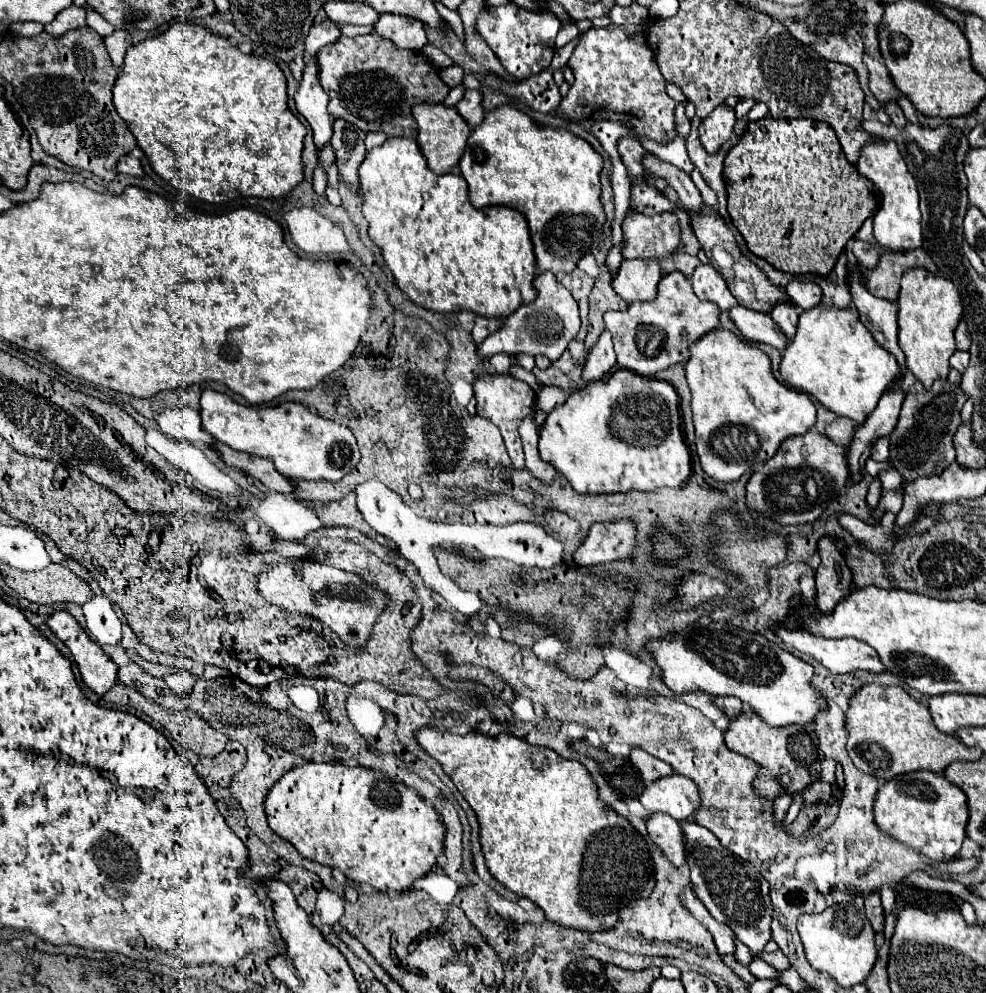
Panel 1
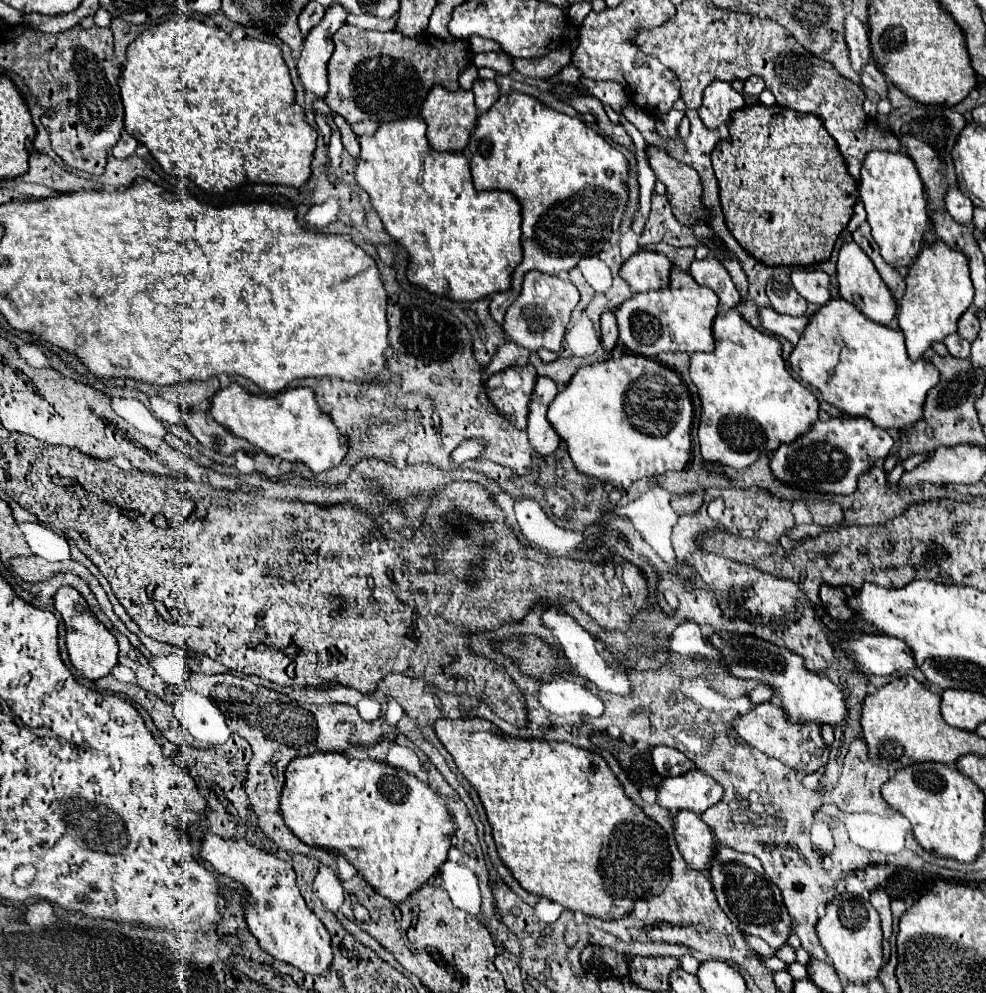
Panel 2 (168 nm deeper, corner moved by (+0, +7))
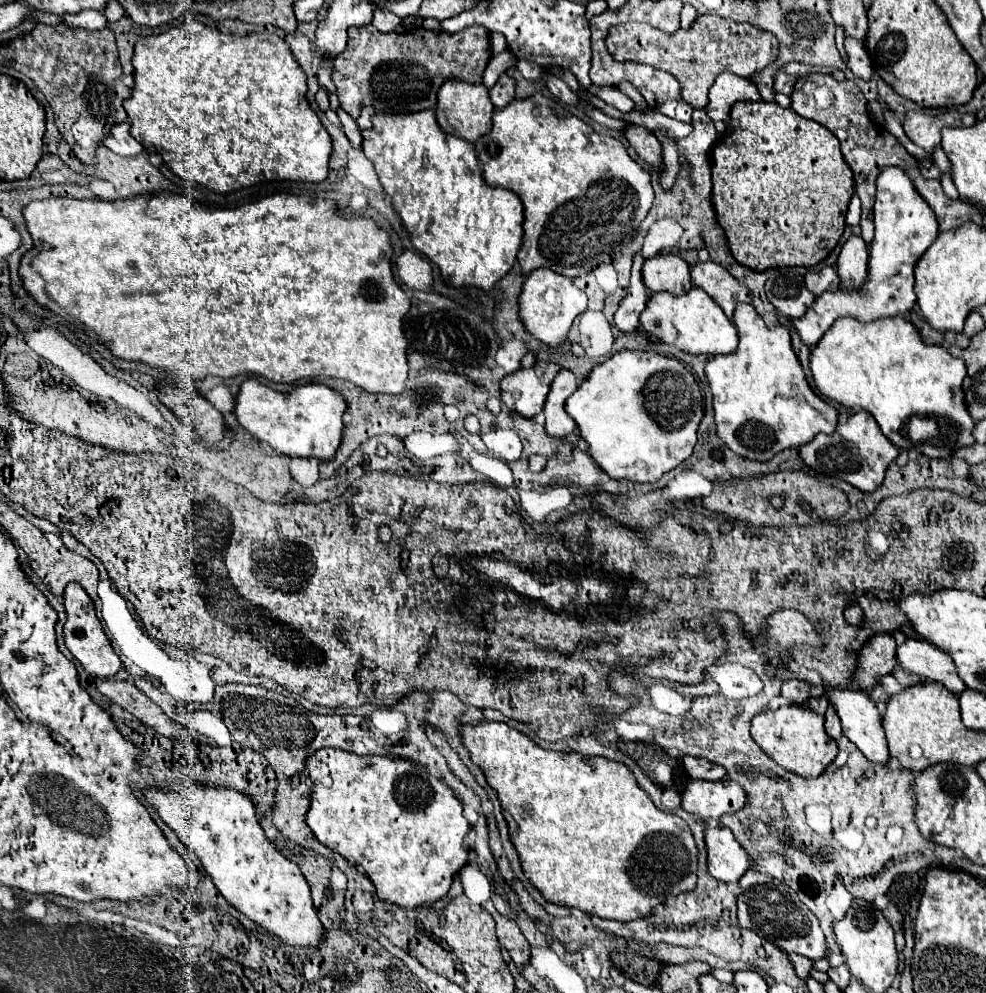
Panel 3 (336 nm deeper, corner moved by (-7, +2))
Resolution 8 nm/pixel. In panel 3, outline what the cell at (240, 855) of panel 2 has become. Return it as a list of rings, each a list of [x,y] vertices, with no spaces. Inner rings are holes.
[[[182,785],[178,791],[162,791],[162,789],[148,789],[146,799],[156,807],[162,821],[174,829],[174,833],[180,837],[180,841],[200,859],[204,871],[212,877],[214,885],[222,893],[222,897],[236,907],[242,915],[246,915],[250,921],[266,929],[270,935],[276,935],[284,945],[290,947],[302,947],[302,949],[318,949],[324,943],[324,927],[318,919],[318,915],[312,909],[310,899],[310,887],[300,873],[300,869],[288,861],[284,855],[280,855],[272,843],[266,839],[258,817],[254,813],[254,805],[250,797],[228,791],[228,789],[206,789],[196,785]]]

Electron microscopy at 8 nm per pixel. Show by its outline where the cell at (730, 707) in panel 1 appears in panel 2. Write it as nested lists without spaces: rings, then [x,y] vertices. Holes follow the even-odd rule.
[[[757,686],[749,692],[749,698],[753,700],[753,704],[761,704],[761,702],[767,702],[773,698],[773,690],[765,688],[765,686]]]

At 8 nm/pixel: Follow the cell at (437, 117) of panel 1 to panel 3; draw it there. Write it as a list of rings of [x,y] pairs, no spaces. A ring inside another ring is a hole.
[[[446,81],[438,91],[436,119],[440,129],[444,133],[466,139],[470,143],[474,143],[478,137],[482,137],[486,131],[492,129],[492,111],[494,111],[494,105],[484,85],[468,85],[464,81]]]

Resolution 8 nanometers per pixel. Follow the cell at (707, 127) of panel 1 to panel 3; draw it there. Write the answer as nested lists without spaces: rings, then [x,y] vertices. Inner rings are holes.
[[[722,73],[710,87],[706,113],[712,121],[728,121],[732,105],[740,101],[760,101],[754,83],[734,73]]]

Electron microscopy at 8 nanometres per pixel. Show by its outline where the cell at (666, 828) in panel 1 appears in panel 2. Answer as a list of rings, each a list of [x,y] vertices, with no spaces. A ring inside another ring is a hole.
[[[681,810],[675,816],[675,840],[681,856],[691,868],[709,872],[709,864],[713,862],[717,850],[717,840],[701,816]]]

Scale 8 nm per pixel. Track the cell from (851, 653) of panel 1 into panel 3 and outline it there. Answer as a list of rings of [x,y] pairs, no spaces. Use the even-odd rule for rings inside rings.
[[[906,639],[896,649],[896,661],[904,671],[926,677],[928,681],[942,683],[952,693],[962,693],[966,689],[966,685],[956,677],[952,661],[948,661],[948,657],[944,657],[944,653],[938,649],[932,649],[932,645],[926,641]]]

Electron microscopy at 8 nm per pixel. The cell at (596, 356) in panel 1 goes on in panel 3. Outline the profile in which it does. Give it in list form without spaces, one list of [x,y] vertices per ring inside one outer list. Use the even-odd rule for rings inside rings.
[[[638,251],[632,259],[632,277],[630,277],[630,287],[628,287],[628,295],[622,299],[616,315],[614,315],[614,323],[616,329],[622,333],[632,333],[638,327],[638,317],[646,307],[648,295],[646,295],[646,287],[640,281],[640,269],[642,269],[642,253]]]

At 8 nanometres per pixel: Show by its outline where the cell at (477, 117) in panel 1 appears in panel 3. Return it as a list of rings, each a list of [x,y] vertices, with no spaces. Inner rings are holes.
[[[506,73],[500,75],[496,85],[490,89],[490,99],[492,99],[496,111],[504,109],[514,99],[514,79]]]

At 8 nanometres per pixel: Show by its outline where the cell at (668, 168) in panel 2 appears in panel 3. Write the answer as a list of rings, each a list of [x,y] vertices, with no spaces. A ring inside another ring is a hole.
[[[632,125],[632,127],[628,127],[628,131],[626,131],[624,137],[632,145],[632,149],[638,153],[638,157],[642,157],[646,163],[650,163],[656,171],[664,171],[662,143],[656,139],[654,133],[650,133],[644,127]]]

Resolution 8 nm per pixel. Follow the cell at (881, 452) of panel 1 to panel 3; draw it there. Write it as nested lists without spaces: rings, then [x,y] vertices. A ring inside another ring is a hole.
[[[864,411],[852,413],[850,417],[842,419],[832,435],[816,435],[808,445],[800,447],[800,459],[806,467],[814,469],[818,475],[840,477],[842,481],[864,493],[872,493],[880,485],[888,465],[896,457],[898,447],[890,443],[888,437],[884,437],[880,427],[876,425],[876,419]]]

